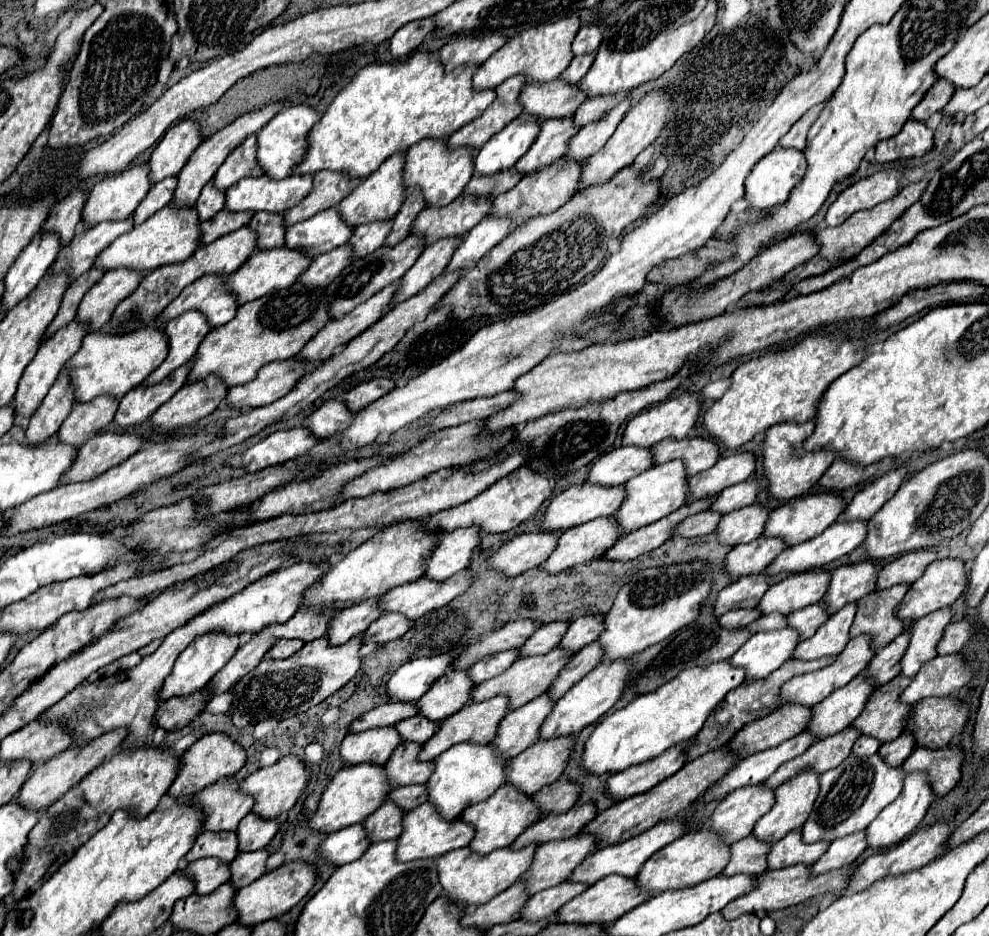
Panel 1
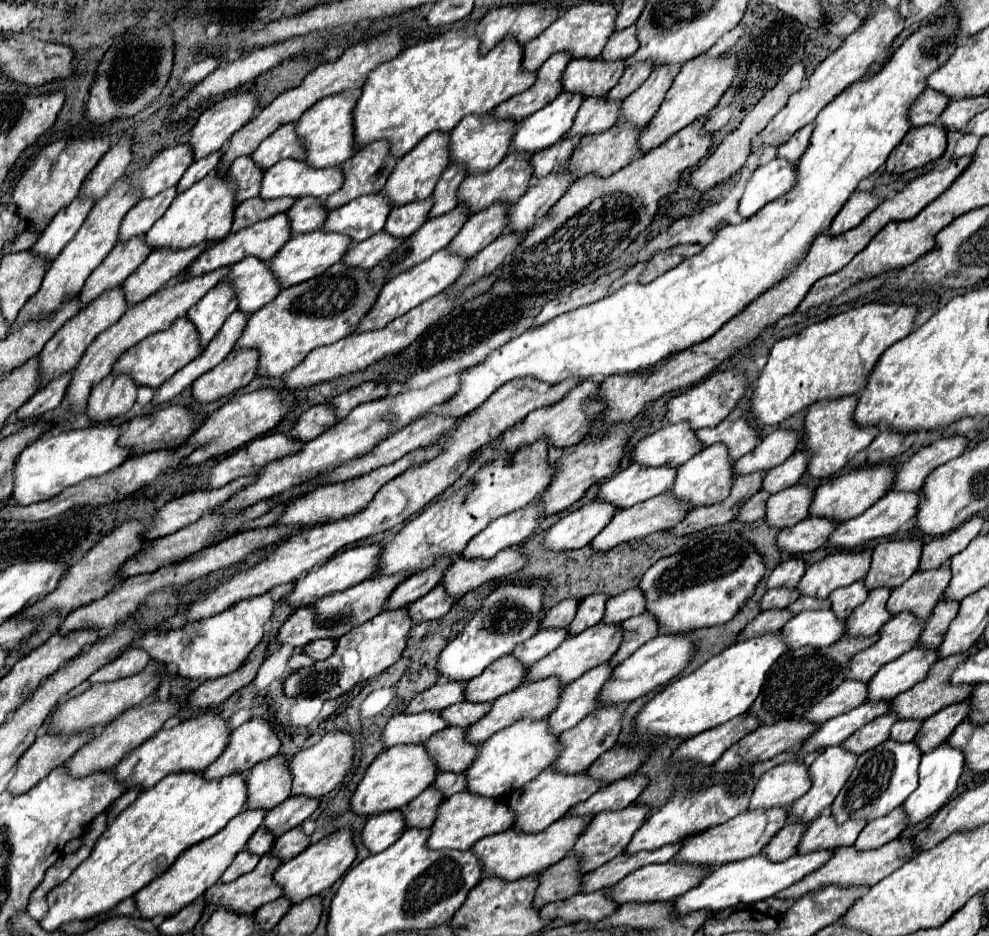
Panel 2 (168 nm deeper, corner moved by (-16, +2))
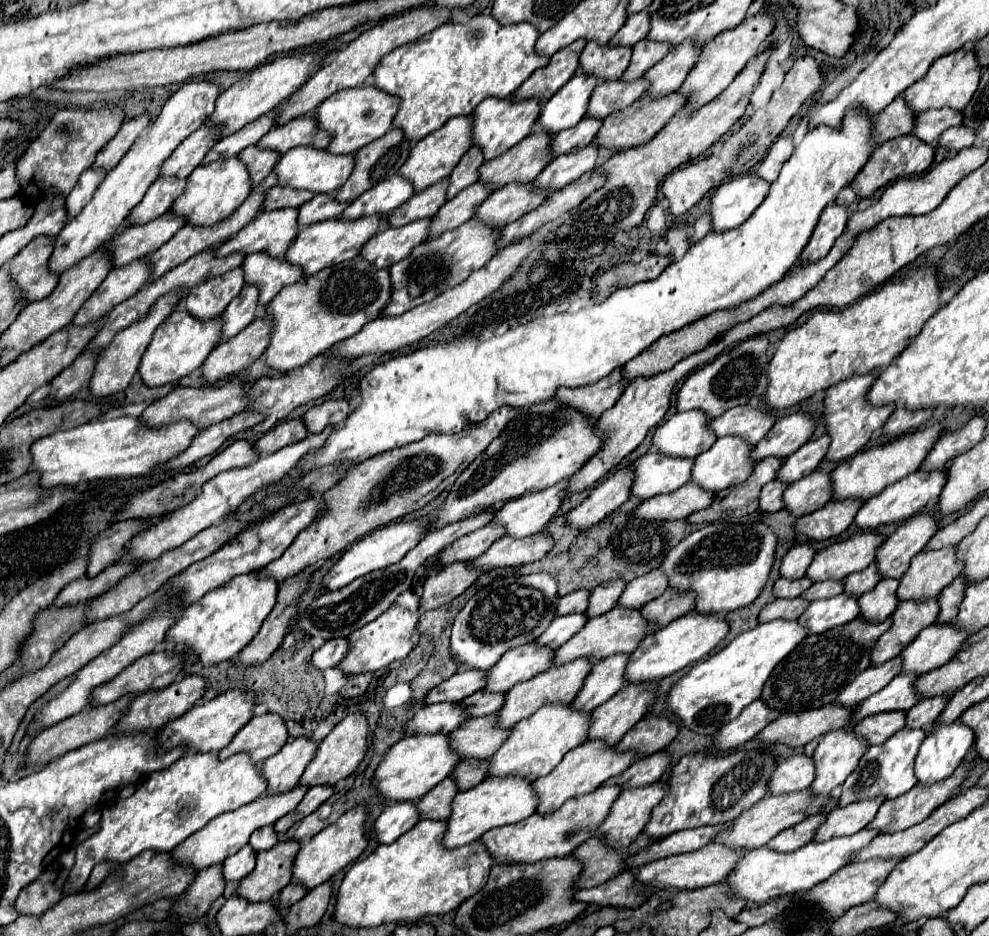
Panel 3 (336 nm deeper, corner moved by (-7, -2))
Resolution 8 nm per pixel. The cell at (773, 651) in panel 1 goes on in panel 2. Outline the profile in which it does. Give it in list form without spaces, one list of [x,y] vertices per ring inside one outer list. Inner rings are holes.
[[[830,609],[802,611],[780,629],[780,639],[790,651],[800,647],[828,647],[842,637],[844,627],[846,621],[838,621]]]

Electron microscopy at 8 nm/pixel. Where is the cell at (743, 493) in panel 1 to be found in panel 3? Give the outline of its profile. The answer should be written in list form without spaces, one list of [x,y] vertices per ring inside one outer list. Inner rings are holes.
[[[821,435],[817,439],[807,441],[801,449],[797,449],[793,455],[787,457],[787,461],[783,463],[783,467],[777,473],[777,479],[783,479],[785,483],[793,483],[799,481],[801,477],[813,473],[817,469],[817,465],[823,461],[827,449],[829,449],[831,437],[829,435]]]

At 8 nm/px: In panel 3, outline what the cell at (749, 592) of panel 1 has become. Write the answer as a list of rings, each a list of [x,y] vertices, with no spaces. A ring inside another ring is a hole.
[[[811,541],[793,545],[789,549],[789,553],[783,559],[781,565],[781,577],[789,577],[789,579],[801,579],[805,577],[811,561],[815,557],[815,547],[811,545]]]

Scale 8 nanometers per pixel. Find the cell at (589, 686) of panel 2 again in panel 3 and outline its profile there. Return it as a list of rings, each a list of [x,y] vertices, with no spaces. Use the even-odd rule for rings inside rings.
[[[617,653],[607,659],[597,661],[589,677],[585,679],[583,689],[575,697],[573,705],[579,711],[591,711],[603,705],[605,701],[609,701],[619,689],[627,685],[627,679],[625,679],[627,661],[629,661],[627,653]]]

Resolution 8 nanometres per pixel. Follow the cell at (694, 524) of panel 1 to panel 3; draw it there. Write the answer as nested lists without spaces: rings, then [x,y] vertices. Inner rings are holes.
[[[773,479],[771,483],[767,483],[767,485],[761,489],[759,507],[761,507],[763,511],[769,511],[769,513],[783,509],[783,505],[785,505],[785,503],[783,503],[783,491],[785,491],[787,487],[789,487],[789,485],[783,483],[783,481],[779,481],[779,479]]]

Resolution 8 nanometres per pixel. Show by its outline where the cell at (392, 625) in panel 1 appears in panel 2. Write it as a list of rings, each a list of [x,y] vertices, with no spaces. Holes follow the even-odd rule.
[[[436,587],[428,595],[418,599],[416,603],[408,605],[408,615],[414,625],[418,625],[422,621],[434,621],[434,619],[444,617],[450,611],[452,603],[454,603],[454,599],[448,599],[444,589]]]

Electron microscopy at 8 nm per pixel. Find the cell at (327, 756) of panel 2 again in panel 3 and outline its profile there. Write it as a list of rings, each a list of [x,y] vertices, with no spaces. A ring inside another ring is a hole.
[[[351,713],[347,715],[341,723],[333,727],[333,731],[319,743],[315,759],[309,763],[301,777],[301,785],[335,785],[337,781],[349,777],[359,763],[365,759],[367,753],[367,737],[369,737],[369,725],[367,725],[367,715],[363,713]]]

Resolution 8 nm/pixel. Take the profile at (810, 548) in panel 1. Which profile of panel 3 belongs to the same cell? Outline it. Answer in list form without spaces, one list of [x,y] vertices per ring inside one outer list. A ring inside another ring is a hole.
[[[947,465],[941,467],[941,469],[933,469],[933,471],[915,471],[915,473],[907,475],[907,477],[903,477],[903,479],[899,479],[897,483],[885,487],[879,495],[865,501],[865,505],[861,507],[861,511],[855,517],[853,527],[873,531],[873,529],[877,529],[881,525],[887,525],[887,523],[905,521],[911,515],[919,513],[929,503],[929,499],[937,499],[941,495],[941,491],[943,491],[945,483],[947,483]]]

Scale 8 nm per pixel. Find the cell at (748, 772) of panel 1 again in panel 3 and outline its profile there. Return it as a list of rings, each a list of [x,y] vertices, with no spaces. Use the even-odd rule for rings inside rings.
[[[913,673],[897,675],[887,687],[883,687],[881,691],[877,691],[875,695],[871,695],[869,699],[865,699],[855,707],[855,723],[861,717],[875,715],[881,711],[895,711],[895,709],[909,711],[913,705],[919,703],[915,681],[917,681],[917,675]]]

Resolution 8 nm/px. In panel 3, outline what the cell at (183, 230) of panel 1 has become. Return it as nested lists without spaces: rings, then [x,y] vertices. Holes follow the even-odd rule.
[[[239,157],[219,159],[207,165],[197,167],[189,179],[185,193],[173,203],[171,211],[185,215],[189,225],[215,225],[217,221],[229,217],[251,193],[251,179],[247,173],[245,163],[241,163]]]

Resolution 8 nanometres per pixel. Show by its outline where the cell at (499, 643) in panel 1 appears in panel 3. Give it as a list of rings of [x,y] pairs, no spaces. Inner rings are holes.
[[[579,589],[579,591],[573,591],[573,593],[565,595],[565,597],[559,597],[559,601],[557,601],[557,615],[569,615],[569,613],[583,613],[583,611],[587,611],[589,595],[591,595],[591,591]]]

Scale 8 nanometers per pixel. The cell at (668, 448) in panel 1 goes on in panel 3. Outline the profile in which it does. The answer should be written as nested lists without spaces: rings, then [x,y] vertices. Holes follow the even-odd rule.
[[[739,405],[731,411],[725,411],[719,419],[713,419],[709,427],[717,433],[717,437],[743,435],[747,441],[751,441],[751,445],[757,445],[773,425],[773,415],[761,411],[759,407]]]

